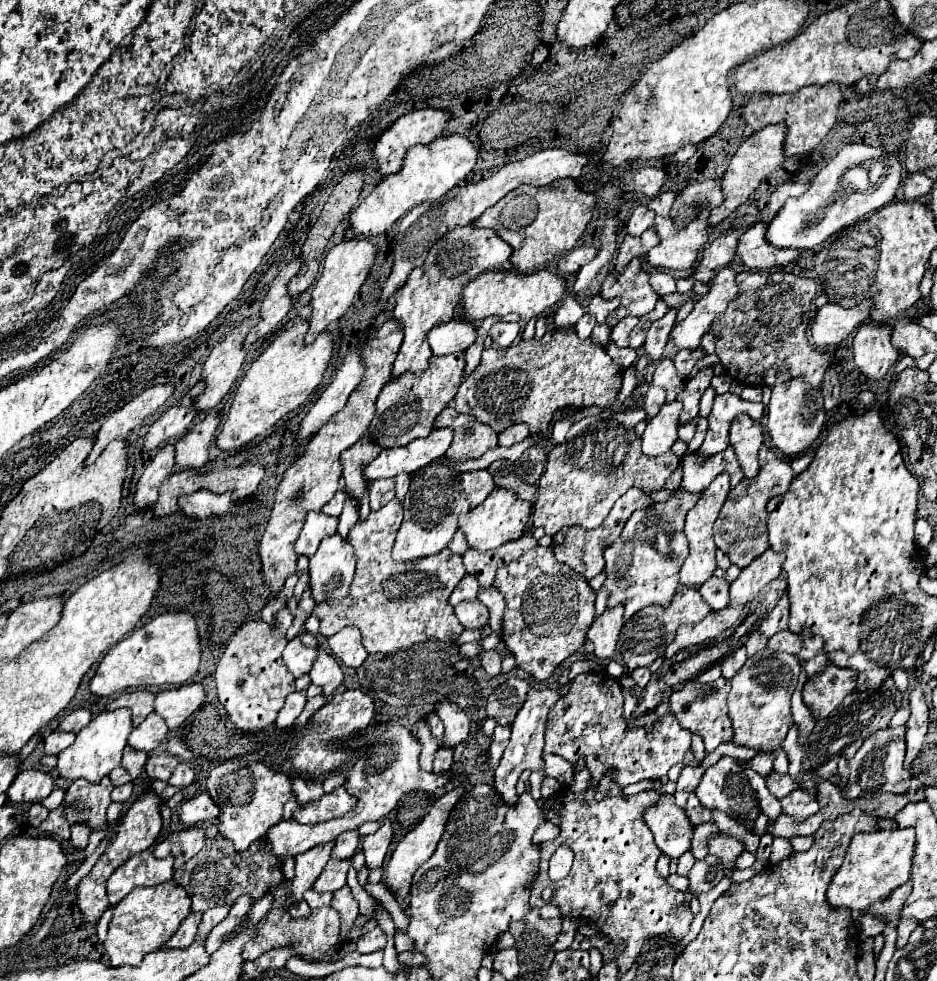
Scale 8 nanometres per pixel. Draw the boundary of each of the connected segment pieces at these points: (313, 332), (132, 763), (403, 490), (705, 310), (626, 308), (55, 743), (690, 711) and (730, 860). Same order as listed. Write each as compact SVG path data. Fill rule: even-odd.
M345 239L341 243L337 243L325 257L321 275L317 279L317 285L313 289L311 295L311 307L313 307L313 315L309 319L309 331L305 337L305 343L311 343L321 331L327 329L327 325L331 321L337 321L345 315L345 311L351 307L355 295L359 293L361 285L367 281L369 271L375 263L375 255L377 255L377 247L373 243L369 243L367 239Z
M129 745L125 747L125 753L123 753L123 761L121 761L121 765L129 771L129 775L131 775L133 779L137 779L137 777L141 775L141 771L143 771L143 767L145 767L145 761L147 761L147 753L135 751L135 749L131 749Z
M399 473L393 481L395 481L395 493L397 493L397 499L403 501L405 495L407 495L407 489L409 489L409 475L407 475L407 473Z
M723 267L715 279L709 293L703 295L693 311L673 327L671 339L679 349L695 349L701 343L701 337L707 333L715 315L723 313L727 305L739 295L739 287L735 283L735 271L731 267Z
M633 259L623 273L609 273L601 285L601 295L607 299L621 299L621 307L607 319L609 327L615 327L627 315L647 315L659 299L649 283L649 271L643 267L641 259Z
M53 731L45 739L45 753L47 755L59 755L63 749L67 749L75 741L75 733L65 733L65 731Z
M719 677L715 683L701 685L699 681L687 681L681 685L681 689L673 691L671 695L671 713L677 715L679 725L691 733L699 733L705 741L705 751L711 753L715 751L721 743L727 743L733 739L733 723L729 719L727 711L727 693L729 693L731 683L725 677ZM687 689L711 689L711 695L707 695L703 701L693 701L687 703Z
M725 833L711 837L711 843L709 843L709 853L715 857L721 857L725 870L735 867L735 863L743 850L743 843L725 835Z

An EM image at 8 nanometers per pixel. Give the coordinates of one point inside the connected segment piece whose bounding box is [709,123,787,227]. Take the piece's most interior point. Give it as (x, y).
(762, 153)

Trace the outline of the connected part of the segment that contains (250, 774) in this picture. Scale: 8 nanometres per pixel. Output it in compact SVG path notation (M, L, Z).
M229 759L213 767L205 775L205 791L221 809L219 833L235 843L235 851L245 851L251 843L263 839L263 835L283 819L283 805L293 797L291 779L255 759Z

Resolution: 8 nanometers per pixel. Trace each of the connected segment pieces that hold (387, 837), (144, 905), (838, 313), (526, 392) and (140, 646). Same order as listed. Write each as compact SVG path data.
M383 821L381 829L377 833L367 835L363 839L363 853L365 853L369 869L375 869L375 867L383 865L383 859L387 855L391 839L393 839L393 827L391 827L389 821Z
M175 881L155 887L137 887L113 907L113 919L105 939L105 951L111 965L141 965L143 957L161 949L179 929L181 921L191 913L191 899Z
M867 299L867 303L861 303L851 309L845 309L837 303L827 303L827 305L819 307L819 311L815 315L815 323L811 327L815 345L827 347L827 345L841 343L861 323L865 323L869 319L869 311L871 311L869 299Z
M553 313L545 317L547 321L547 333L541 341L521 341L517 345L511 345L507 349L485 349L481 363L477 369L465 377L461 383L457 397L455 397L455 409L459 413L469 413L477 421L487 423L497 433L505 431L511 425L527 423L531 429L531 435L541 435L541 439L549 439L549 423L553 421L553 413L559 409L585 409L585 407L611 407L617 401L617 395L621 391L621 373L623 369L613 363L613 359L607 355L605 347L595 345L591 339L579 339L575 333L575 327L559 329L553 321Z
M165 613L151 619L147 625L129 633L103 657L93 675L89 689L93 695L105 697L129 687L159 687L185 685L199 669L201 643L197 633L197 621L189 613Z

